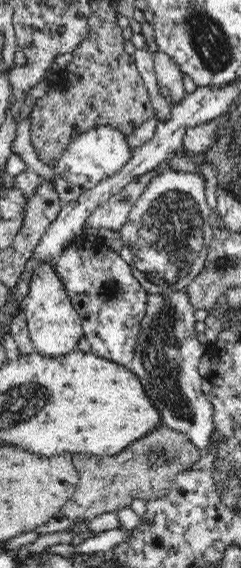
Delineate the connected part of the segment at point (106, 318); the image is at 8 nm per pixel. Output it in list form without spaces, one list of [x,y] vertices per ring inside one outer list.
[[[83,234],[75,238],[69,248],[63,249],[54,263],[54,270],[58,272],[76,311],[81,315],[83,333],[90,342],[92,352],[128,368],[136,353],[148,297],[138,280],[132,276],[128,265],[120,258],[118,252],[108,247],[99,237],[86,237]]]

